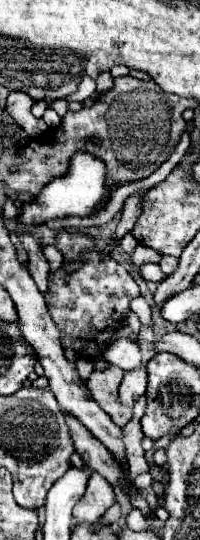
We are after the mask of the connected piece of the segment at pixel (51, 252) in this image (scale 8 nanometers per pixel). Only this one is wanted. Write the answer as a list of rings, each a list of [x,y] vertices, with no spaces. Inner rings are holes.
[[[46,245],[43,248],[43,254],[50,265],[50,273],[56,272],[62,265],[63,260],[61,252],[53,245]]]

